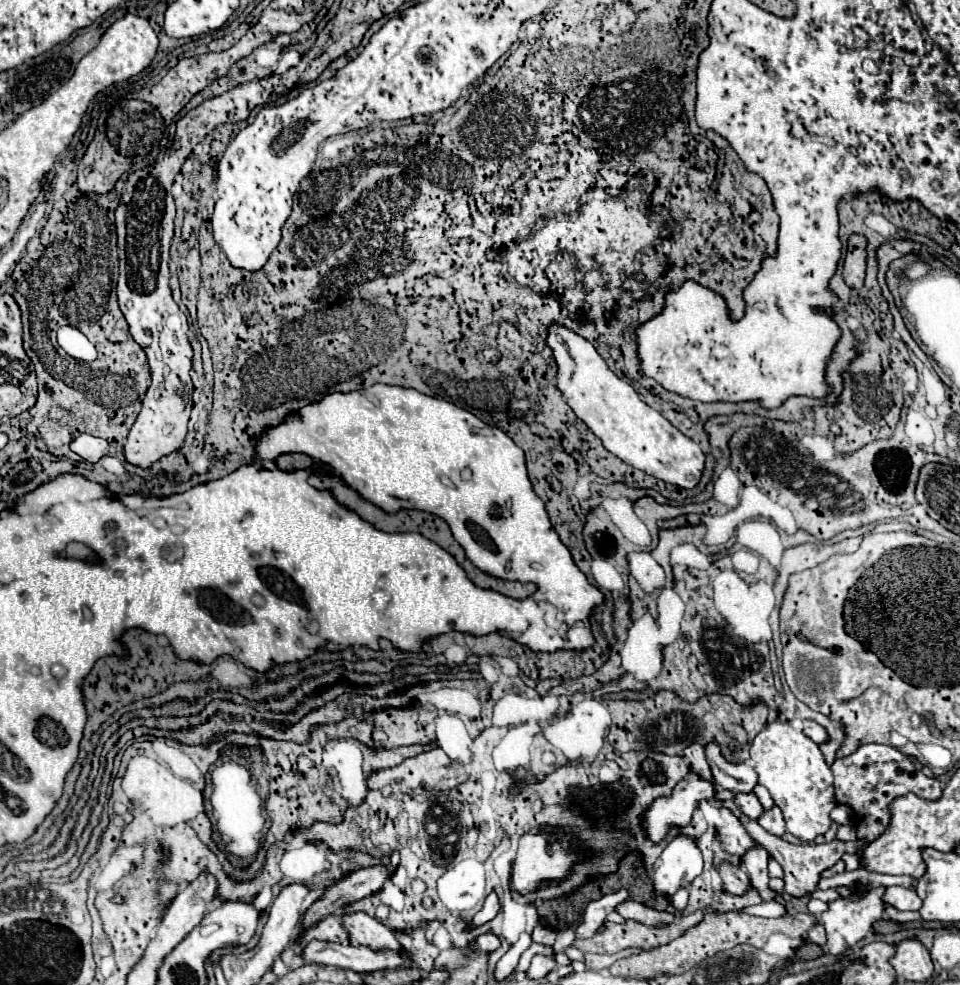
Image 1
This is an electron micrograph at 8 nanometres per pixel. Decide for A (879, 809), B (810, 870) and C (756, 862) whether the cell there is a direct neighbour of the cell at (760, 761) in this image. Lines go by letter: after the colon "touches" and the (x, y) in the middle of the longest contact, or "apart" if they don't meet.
A: touches (833, 785)
B: touches (807, 842)
C: apart

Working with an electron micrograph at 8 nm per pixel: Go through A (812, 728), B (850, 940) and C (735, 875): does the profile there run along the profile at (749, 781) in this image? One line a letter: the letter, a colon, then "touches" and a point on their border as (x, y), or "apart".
A: apart
B: apart
C: apart

